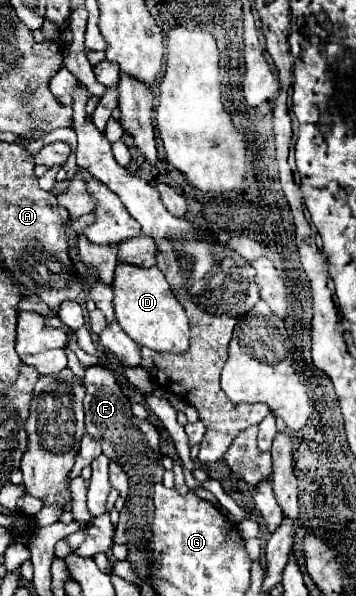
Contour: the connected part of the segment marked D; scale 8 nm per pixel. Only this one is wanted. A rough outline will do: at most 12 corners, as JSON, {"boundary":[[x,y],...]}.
{"boundary":[[119,263],[115,319],[141,347],[185,353],[189,321],[157,267]]}

